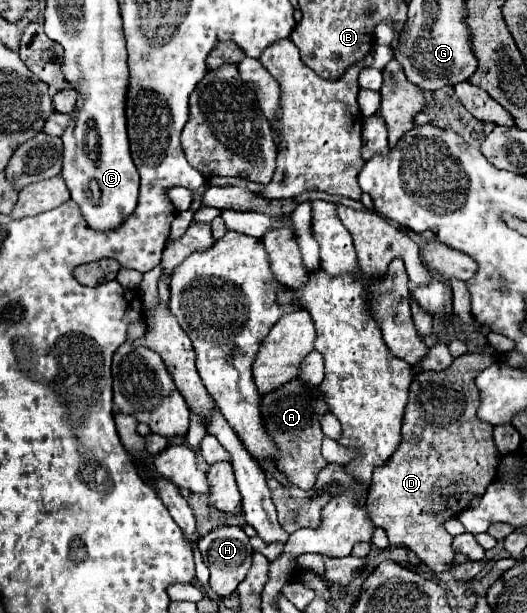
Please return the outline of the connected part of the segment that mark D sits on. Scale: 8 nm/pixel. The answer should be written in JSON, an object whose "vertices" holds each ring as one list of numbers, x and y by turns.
{"vertices":[[489,344,485,348,477,348,455,358,453,366,443,372,417,372,411,384,409,402,403,418,403,442,393,452,389,462,373,472,373,484,367,496,367,510,375,526,383,528,389,536,391,544,401,544,415,552,433,572,449,570,453,564,455,552,451,550,451,534,443,528,443,522,461,514,469,508,469,502,477,496,485,494,485,488,497,476,499,450,493,442,493,426,485,424,477,418,477,408,481,402,479,388,475,386,475,378,487,366,497,362,497,352]]}

